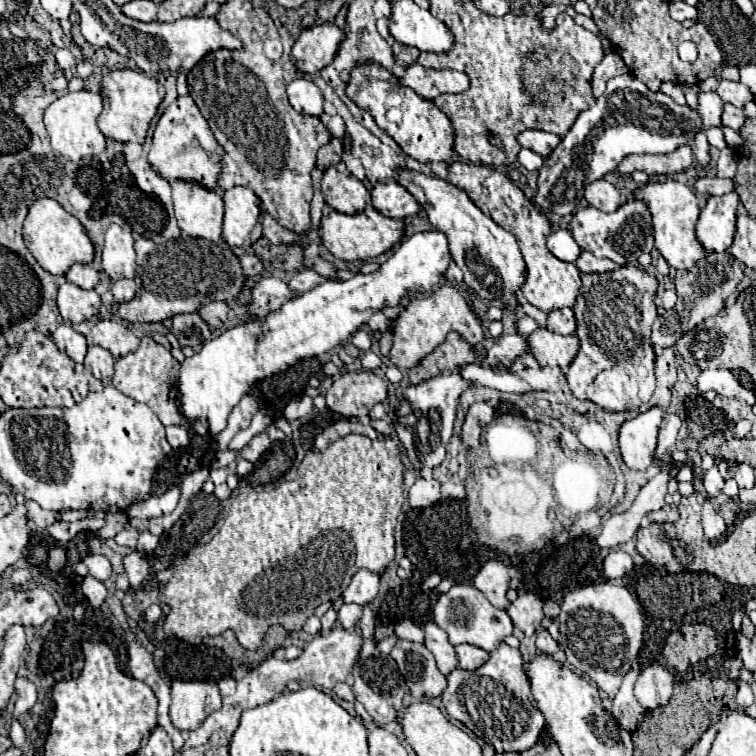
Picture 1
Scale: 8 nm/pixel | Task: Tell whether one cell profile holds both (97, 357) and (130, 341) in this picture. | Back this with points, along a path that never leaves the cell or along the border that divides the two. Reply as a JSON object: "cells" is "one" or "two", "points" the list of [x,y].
{"cells":"two","points":[[94,345],[105,348],[106,350],[108,350],[108,352],[110,352],[110,354],[112,354],[112,356],[115,359]]}

